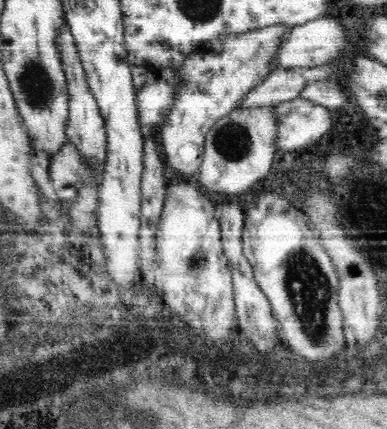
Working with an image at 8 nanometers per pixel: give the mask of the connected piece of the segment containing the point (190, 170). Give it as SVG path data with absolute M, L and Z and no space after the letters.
M272 25L244 34L220 35L178 65L176 70L183 77L183 83L176 85L172 109L159 130L166 161L176 177L190 179L198 173L204 155L205 135L214 123L239 107L246 92L275 71L271 69L271 63L276 47L279 47L281 35L290 29L284 25Z

